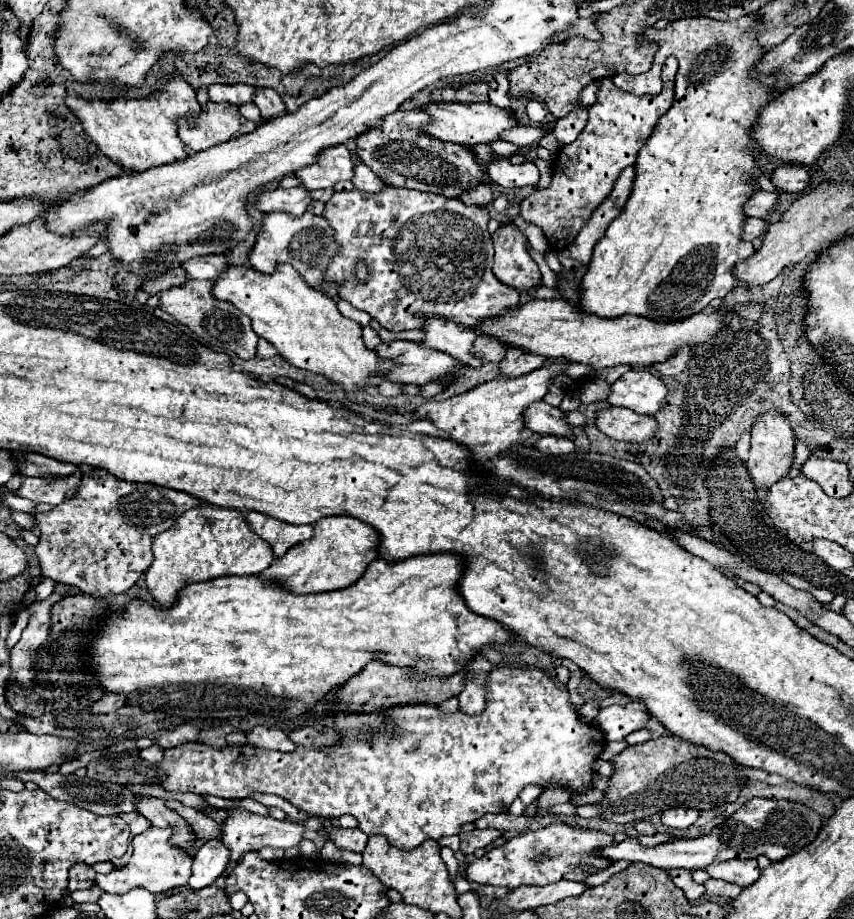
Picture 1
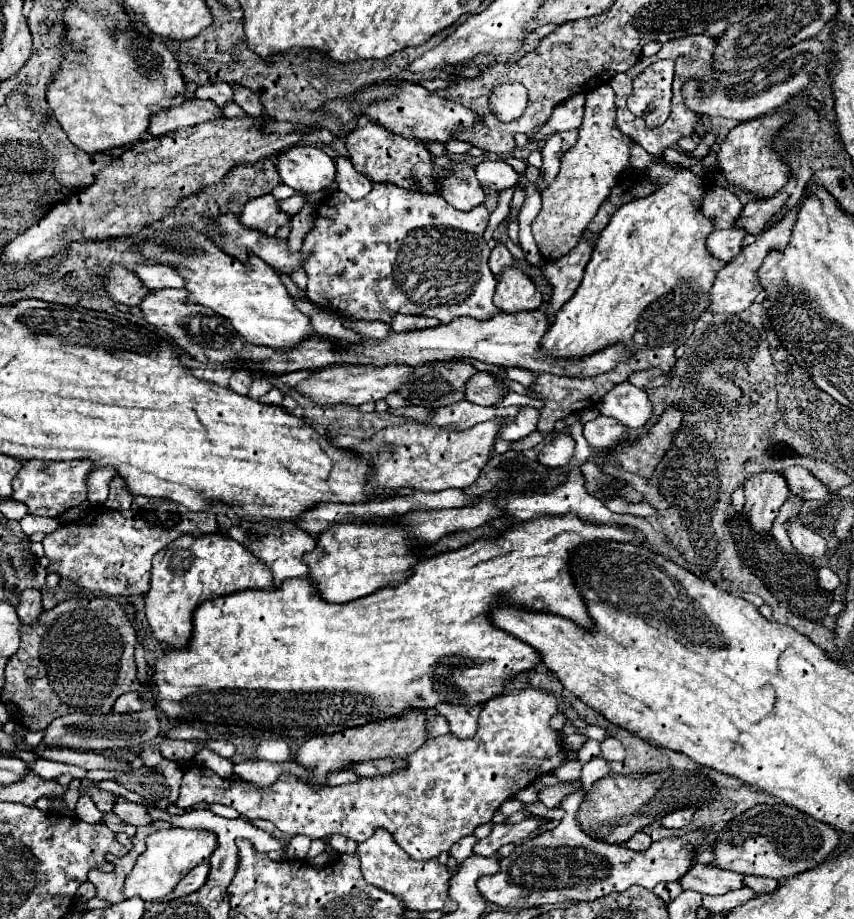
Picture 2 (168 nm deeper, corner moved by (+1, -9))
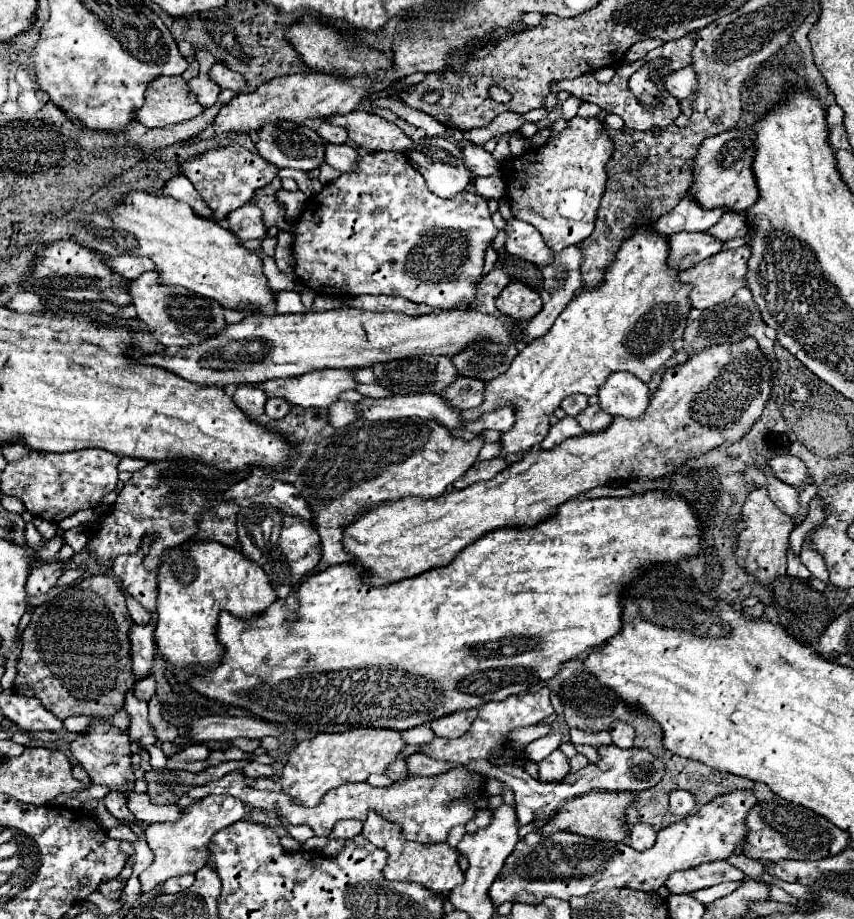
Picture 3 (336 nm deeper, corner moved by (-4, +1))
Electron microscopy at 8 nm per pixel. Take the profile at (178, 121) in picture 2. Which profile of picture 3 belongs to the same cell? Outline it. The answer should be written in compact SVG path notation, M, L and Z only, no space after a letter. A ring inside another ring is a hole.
M159 77L151 81L145 93L145 105L137 111L137 119L145 127L165 127L197 117L205 107L189 93L183 77Z

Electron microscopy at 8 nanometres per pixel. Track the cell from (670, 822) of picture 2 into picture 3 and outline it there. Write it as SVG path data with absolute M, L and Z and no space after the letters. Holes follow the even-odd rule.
M671 791L671 795L669 795L669 813L671 815L687 817L687 815L691 815L693 807L695 807L695 799L689 791Z

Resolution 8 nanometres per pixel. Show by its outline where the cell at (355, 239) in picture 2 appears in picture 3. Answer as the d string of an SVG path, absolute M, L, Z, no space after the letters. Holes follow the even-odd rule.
M363 153L359 171L341 175L335 183L325 185L319 195L311 197L293 229L275 199L277 189L281 189L279 179L259 189L255 203L263 211L265 225L277 225L295 233L295 273L315 293L329 297L401 295L413 303L425 303L445 311L469 307L475 301L477 285L483 279L485 249L497 235L485 197L471 191L459 193L453 199L437 197L403 153Z

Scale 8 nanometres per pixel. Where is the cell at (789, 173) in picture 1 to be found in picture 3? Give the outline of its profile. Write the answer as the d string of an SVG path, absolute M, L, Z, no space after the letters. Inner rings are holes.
M725 211L723 219L713 229L709 229L709 233L729 241L733 237L747 237L751 233L751 225L743 211Z

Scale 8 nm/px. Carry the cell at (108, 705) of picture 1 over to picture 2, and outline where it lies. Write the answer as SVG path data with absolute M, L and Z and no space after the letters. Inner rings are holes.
M124 693L120 699L116 699L112 711L114 711L114 713L142 711L142 695L140 695L140 693Z

